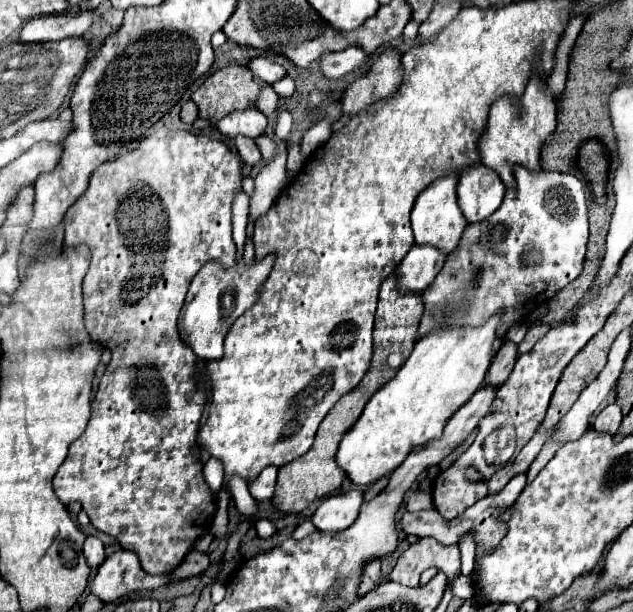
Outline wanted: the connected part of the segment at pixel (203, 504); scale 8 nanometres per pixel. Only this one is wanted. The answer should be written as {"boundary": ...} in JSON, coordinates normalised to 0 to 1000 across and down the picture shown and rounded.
{"boundary":[[[245,212],[239,222],[229,222],[220,239],[185,261],[160,268],[144,294],[141,307],[122,330],[106,343],[103,350],[103,402],[115,399],[137,399],[144,408],[144,435],[141,444],[131,458],[131,487],[134,487],[134,533],[137,542],[147,556],[160,556],[172,572],[175,572],[175,592],[156,624],[156,637],[144,657],[144,683],[134,699],[134,706],[109,729],[109,742],[103,755],[93,761],[87,781],[84,781],[84,797],[100,824],[109,820],[128,820],[131,833],[141,840],[144,856],[166,873],[175,873],[188,882],[188,889],[197,899],[210,899],[220,905],[223,925],[232,938],[258,938],[258,935],[273,935],[289,912],[302,902],[302,892],[330,869],[340,833],[343,833],[343,817],[340,807],[333,807],[330,794],[324,791],[321,781],[321,752],[318,752],[318,732],[311,725],[311,706],[318,696],[324,657],[327,657],[327,641],[318,624],[318,611],[308,611],[308,595],[311,582],[302,569],[292,569],[286,562],[286,549],[280,539],[280,516],[289,500],[295,471],[308,448],[318,441],[318,435],[330,425],[343,425],[352,438],[365,438],[371,431],[371,395],[365,389],[368,369],[365,369],[365,333],[371,317],[381,310],[381,258],[362,245],[362,239],[349,229],[340,229],[333,222],[321,219],[305,219],[299,212]]]}

